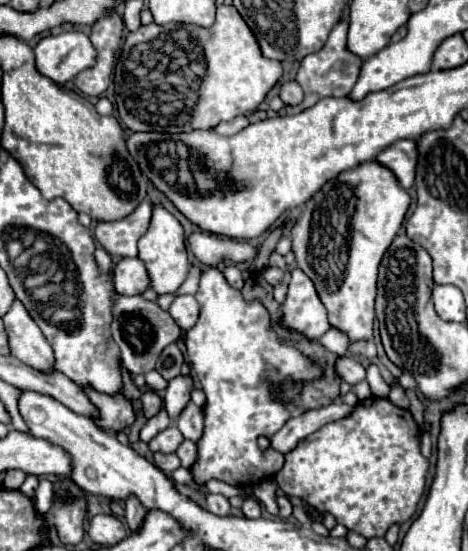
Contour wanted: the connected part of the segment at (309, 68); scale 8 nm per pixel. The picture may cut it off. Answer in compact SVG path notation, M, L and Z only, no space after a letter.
M339 20L335 24L335 28L331 30L329 34L329 40L325 42L325 46L315 52L315 54L309 54L301 60L301 66L297 70L297 76L295 80L299 82L299 86L303 88L305 92L305 98L299 106L285 106L285 112L287 114L297 114L297 112L303 112L305 108L311 108L313 104L317 104L321 98L325 96L347 96L355 82L357 82L357 76L359 76L359 70L361 70L361 64L363 60L359 56L355 56L349 48L347 48L347 22L345 20Z

